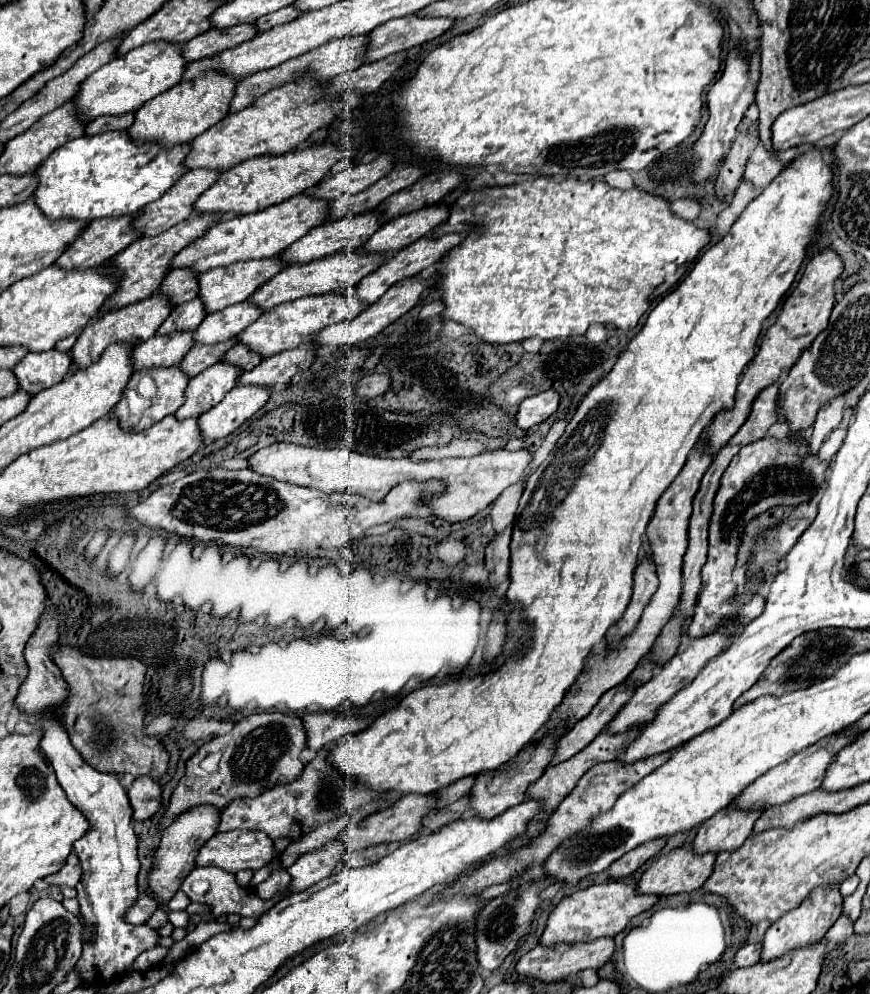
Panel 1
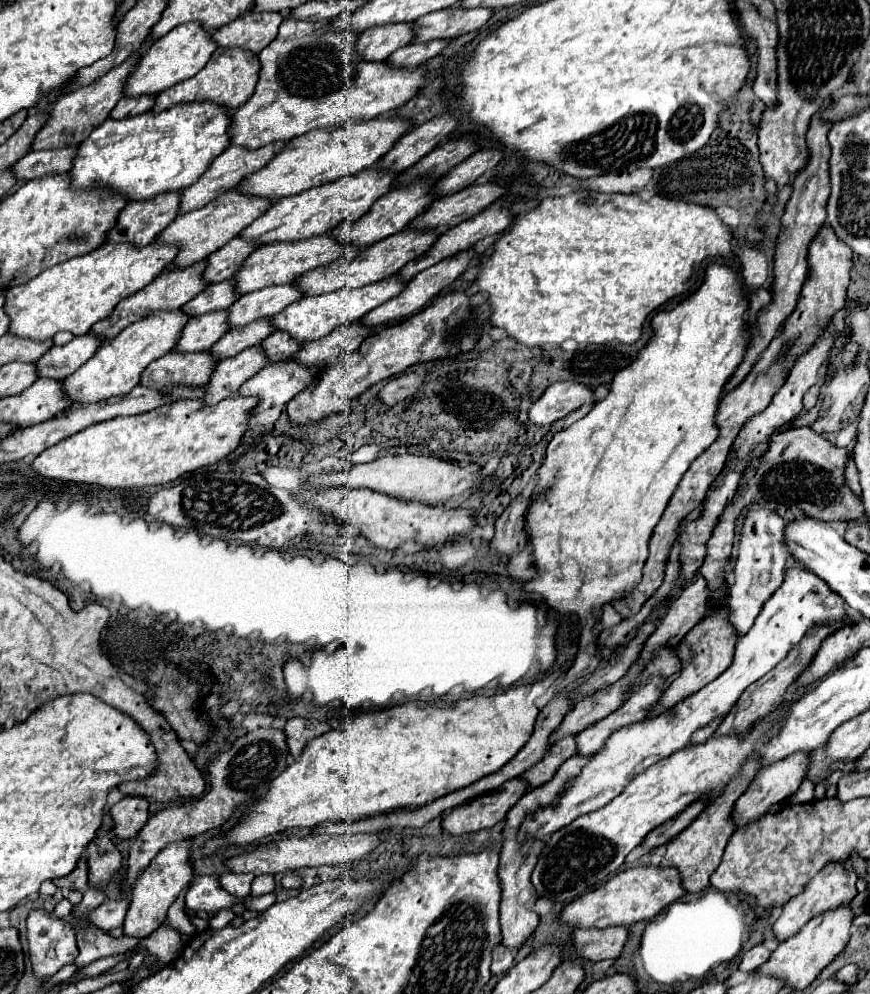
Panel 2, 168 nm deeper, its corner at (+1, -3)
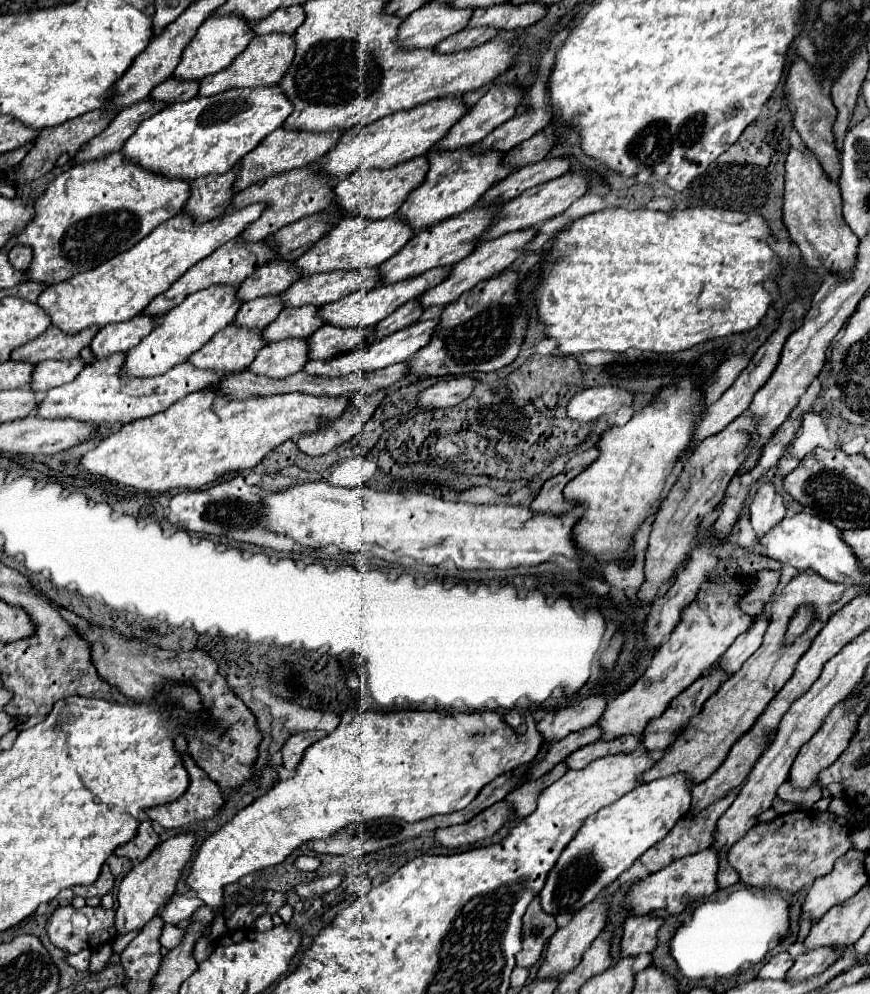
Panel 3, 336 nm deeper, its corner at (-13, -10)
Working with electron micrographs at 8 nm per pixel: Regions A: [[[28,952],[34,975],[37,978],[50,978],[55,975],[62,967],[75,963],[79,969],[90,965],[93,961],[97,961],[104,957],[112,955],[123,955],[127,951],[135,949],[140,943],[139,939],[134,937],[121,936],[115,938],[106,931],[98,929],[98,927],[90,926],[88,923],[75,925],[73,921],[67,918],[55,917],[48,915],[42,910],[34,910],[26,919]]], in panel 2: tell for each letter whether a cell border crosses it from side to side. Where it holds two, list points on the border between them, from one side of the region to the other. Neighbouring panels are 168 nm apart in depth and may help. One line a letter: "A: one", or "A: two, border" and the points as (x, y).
A: two, border (76, 925), (74, 931), (78, 955), (74, 962)

